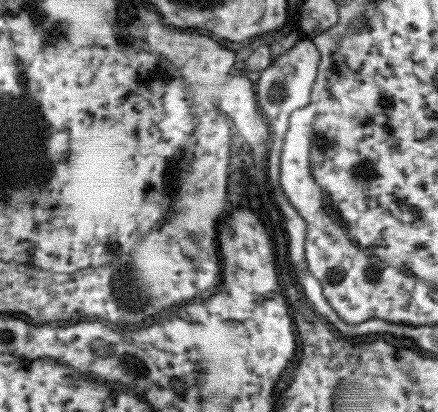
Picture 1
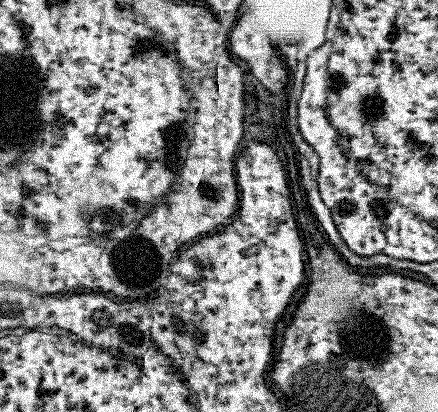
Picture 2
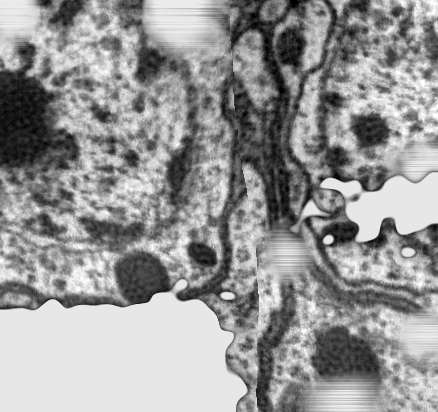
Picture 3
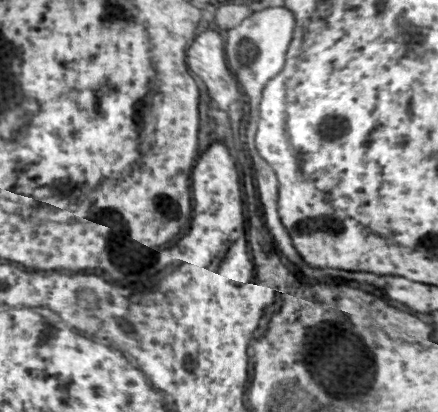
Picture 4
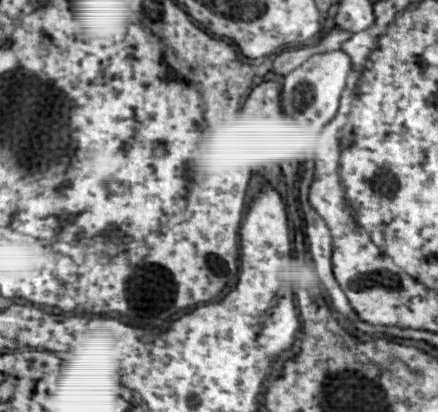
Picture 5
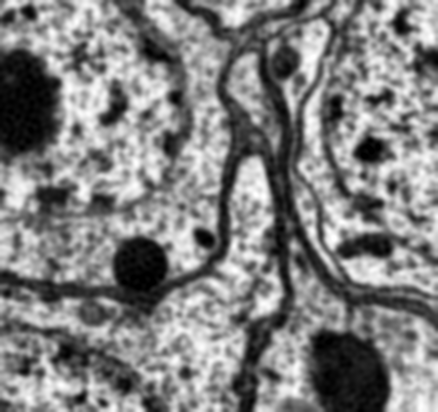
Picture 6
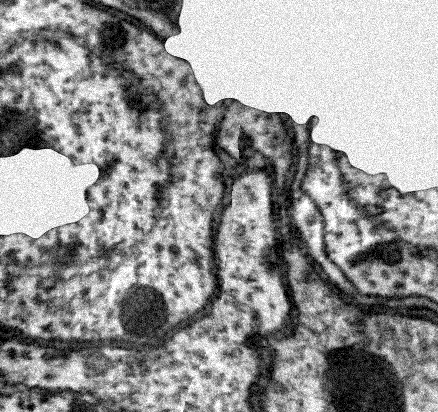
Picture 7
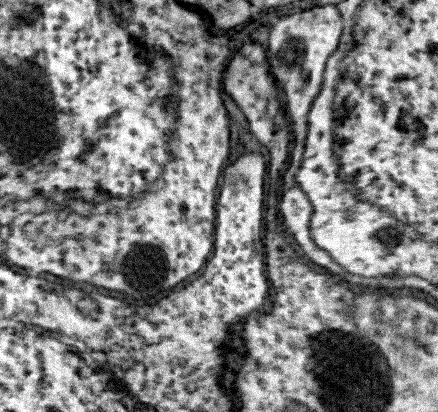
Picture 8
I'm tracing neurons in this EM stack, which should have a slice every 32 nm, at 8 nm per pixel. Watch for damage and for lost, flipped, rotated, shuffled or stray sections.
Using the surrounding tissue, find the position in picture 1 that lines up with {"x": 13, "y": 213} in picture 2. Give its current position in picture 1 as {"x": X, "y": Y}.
{"x": 25, "y": 247}

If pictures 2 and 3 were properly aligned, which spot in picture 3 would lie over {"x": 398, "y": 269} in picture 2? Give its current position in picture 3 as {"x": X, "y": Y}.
{"x": 391, "y": 302}

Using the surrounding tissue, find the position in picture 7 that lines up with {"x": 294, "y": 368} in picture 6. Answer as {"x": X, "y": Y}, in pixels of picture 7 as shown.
{"x": 311, "y": 385}

